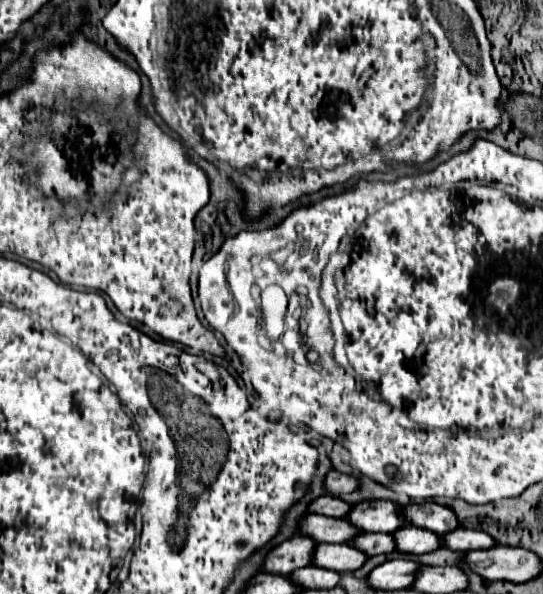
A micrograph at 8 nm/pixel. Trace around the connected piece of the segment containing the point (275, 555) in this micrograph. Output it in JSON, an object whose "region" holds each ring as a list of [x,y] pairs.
{"region":[[[306,535],[288,539],[268,553],[268,559],[264,563],[264,571],[268,571],[268,573],[292,573],[296,569],[308,567],[308,565],[312,565],[316,545],[318,543]]]}

